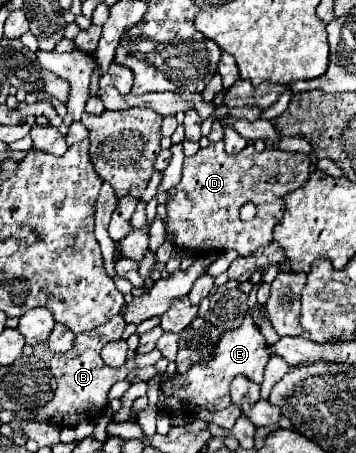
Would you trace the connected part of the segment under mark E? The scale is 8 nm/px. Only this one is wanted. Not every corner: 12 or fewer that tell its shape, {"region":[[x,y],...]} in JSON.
{"region":[[252,311],[208,363],[160,387],[164,413],[224,409],[230,381],[262,383],[266,339]]}

